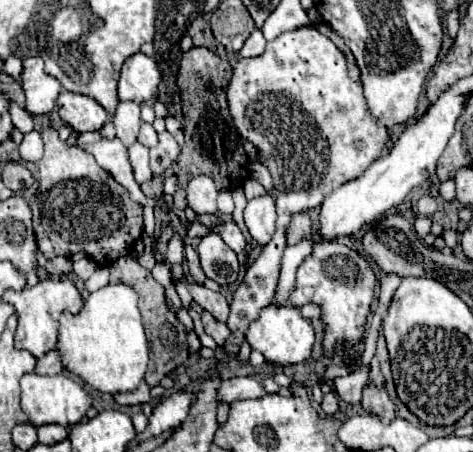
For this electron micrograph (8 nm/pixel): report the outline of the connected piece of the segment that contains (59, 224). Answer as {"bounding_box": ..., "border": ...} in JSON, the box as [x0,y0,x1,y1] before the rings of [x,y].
{"bounding_box":[29,128,143,266],"border":[[[47,128],[45,156],[39,162],[35,162],[35,180],[37,180],[37,190],[33,190],[33,200],[29,202],[29,206],[33,210],[33,230],[37,236],[37,244],[47,260],[53,260],[55,256],[71,256],[81,250],[99,266],[111,266],[117,258],[131,252],[131,244],[135,244],[143,228],[141,206],[133,202],[127,190],[121,184],[117,184],[113,176],[107,174],[95,162],[93,154],[85,152],[79,146],[71,146],[59,140],[57,130]]]}

